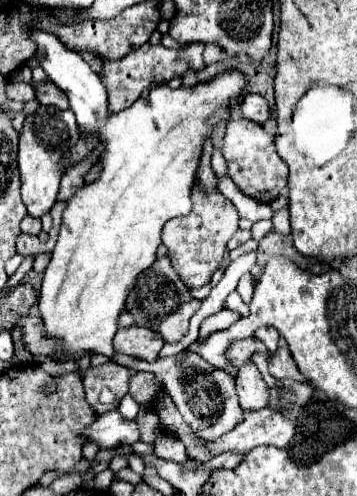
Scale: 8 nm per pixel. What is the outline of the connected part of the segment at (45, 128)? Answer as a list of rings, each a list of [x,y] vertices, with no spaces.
[[[40,107],[36,113],[26,115],[24,127],[20,131],[18,147],[18,167],[22,177],[22,199],[32,217],[42,217],[56,203],[60,185],[60,157],[78,141],[78,123],[72,111],[60,111],[58,107]]]

